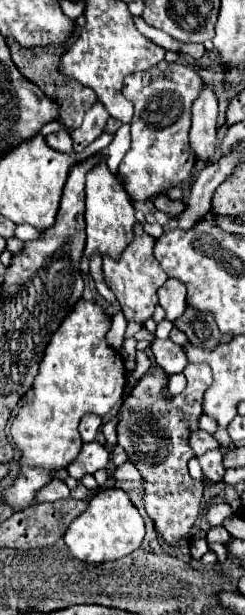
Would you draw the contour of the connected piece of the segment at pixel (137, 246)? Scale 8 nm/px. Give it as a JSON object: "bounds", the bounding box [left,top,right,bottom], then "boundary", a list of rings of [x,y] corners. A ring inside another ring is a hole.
{"bounds":[103,223,167,323],"boundary":[[[137,223],[135,239],[133,239],[133,243],[129,243],[129,247],[121,255],[121,259],[115,261],[111,257],[103,257],[103,275],[105,275],[105,281],[113,289],[113,293],[117,295],[117,301],[119,301],[119,305],[121,305],[127,321],[145,323],[147,319],[153,317],[153,311],[159,305],[157,289],[167,281],[167,275],[161,269],[159,261],[155,259],[153,247],[155,247],[155,239],[143,231],[141,223]]]}

